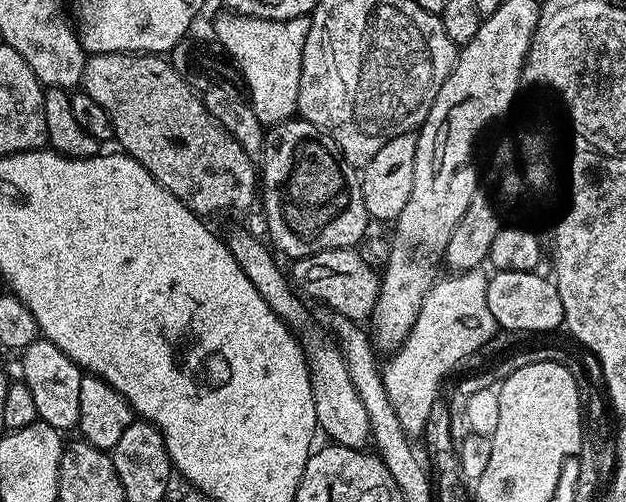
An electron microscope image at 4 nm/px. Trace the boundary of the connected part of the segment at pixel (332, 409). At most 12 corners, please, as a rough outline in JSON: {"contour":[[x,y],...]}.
{"contour":[[227,237],[263,303],[296,333],[320,432],[365,449],[367,407],[338,342],[313,322],[270,246]]}

